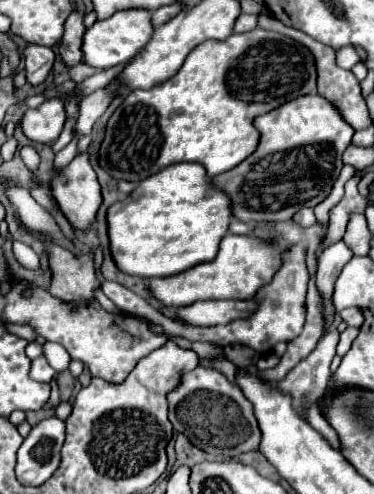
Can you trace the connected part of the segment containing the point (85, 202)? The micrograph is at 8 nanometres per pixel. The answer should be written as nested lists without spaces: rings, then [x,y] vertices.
[[[77,154],[69,166],[53,172],[53,196],[73,228],[89,230],[95,224],[103,196],[87,154]]]

